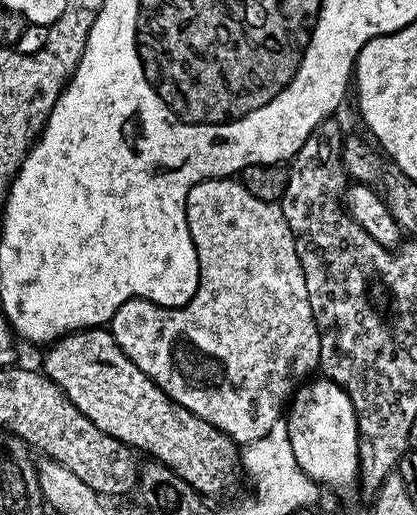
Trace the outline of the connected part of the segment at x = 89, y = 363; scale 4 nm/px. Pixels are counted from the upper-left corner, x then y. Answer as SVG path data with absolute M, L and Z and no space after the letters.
M106 327L84 328L82 332L71 332L68 336L61 336L46 349L43 356L41 371L97 426L97 430L105 430L122 444L140 453L148 452L152 461L173 470L193 490L204 498L219 496L226 488L231 488L241 476L241 452L234 440L217 430L205 418L197 418L185 406L173 402L167 395L139 369L130 358L117 346L113 334Z

